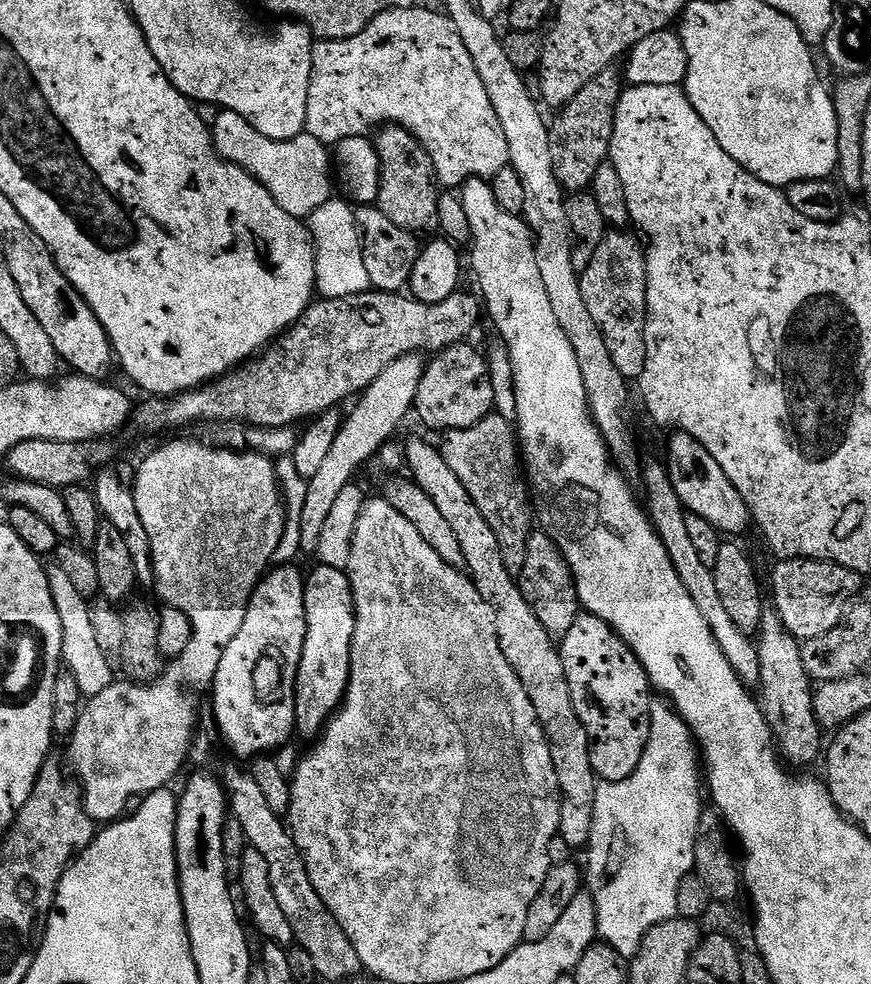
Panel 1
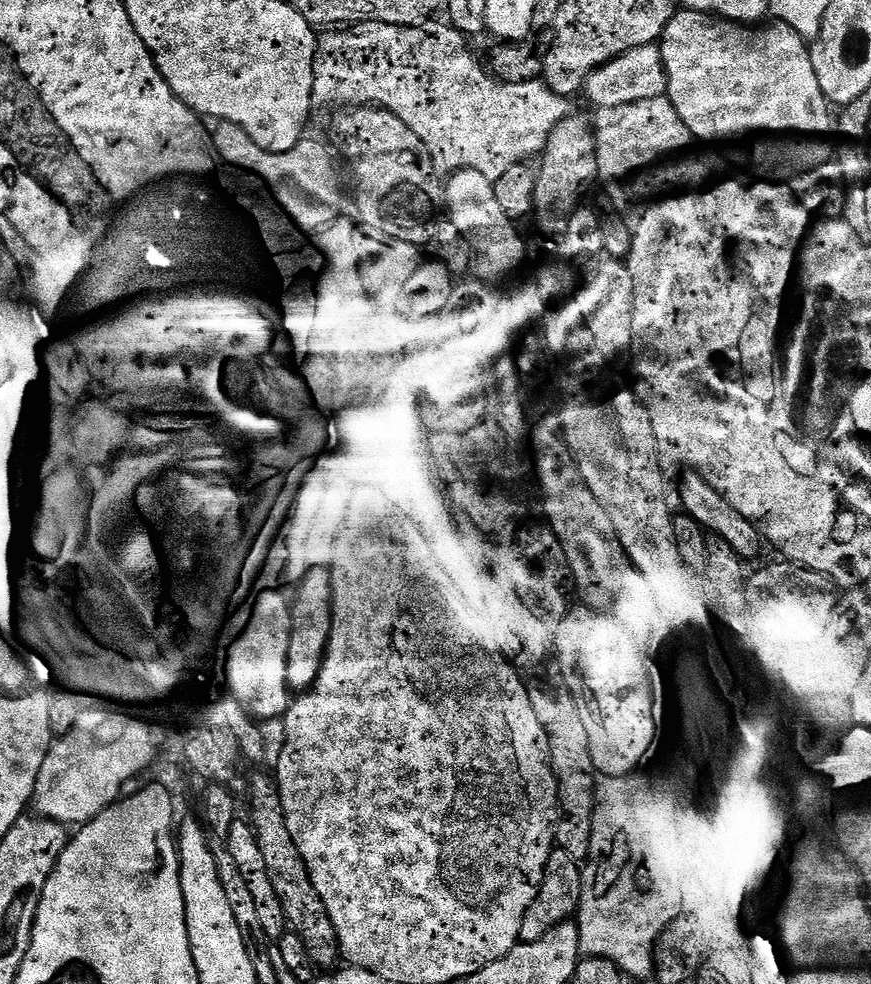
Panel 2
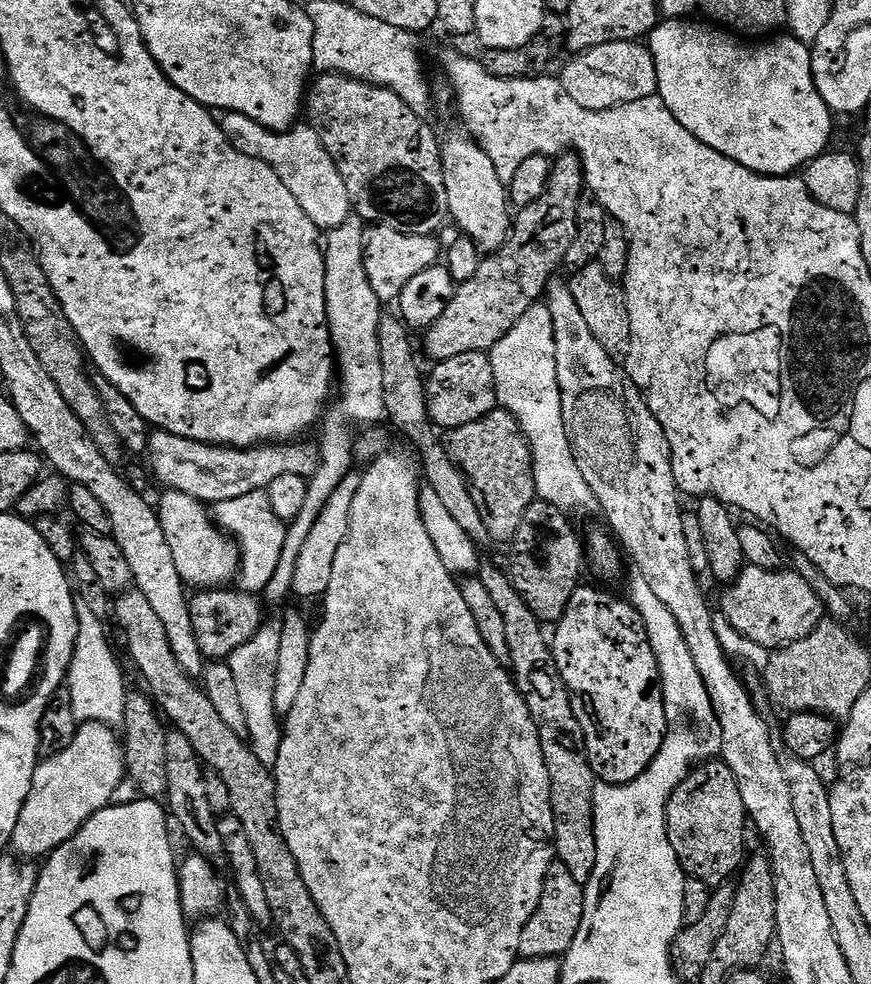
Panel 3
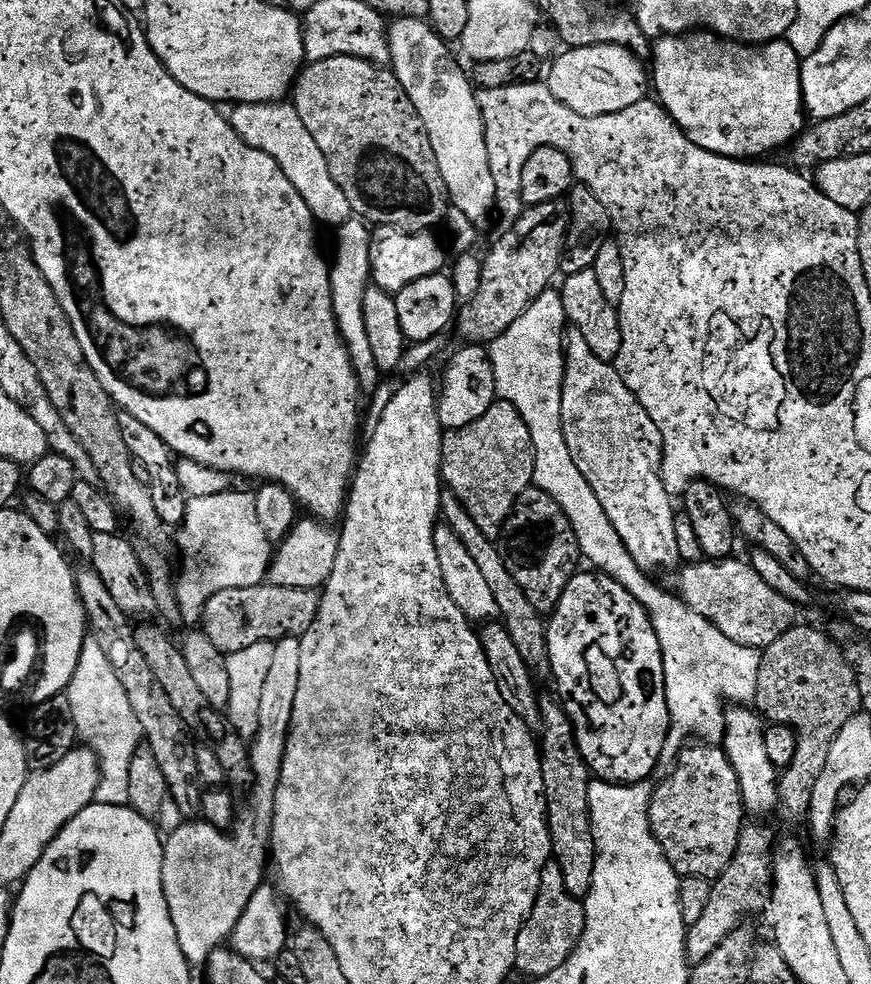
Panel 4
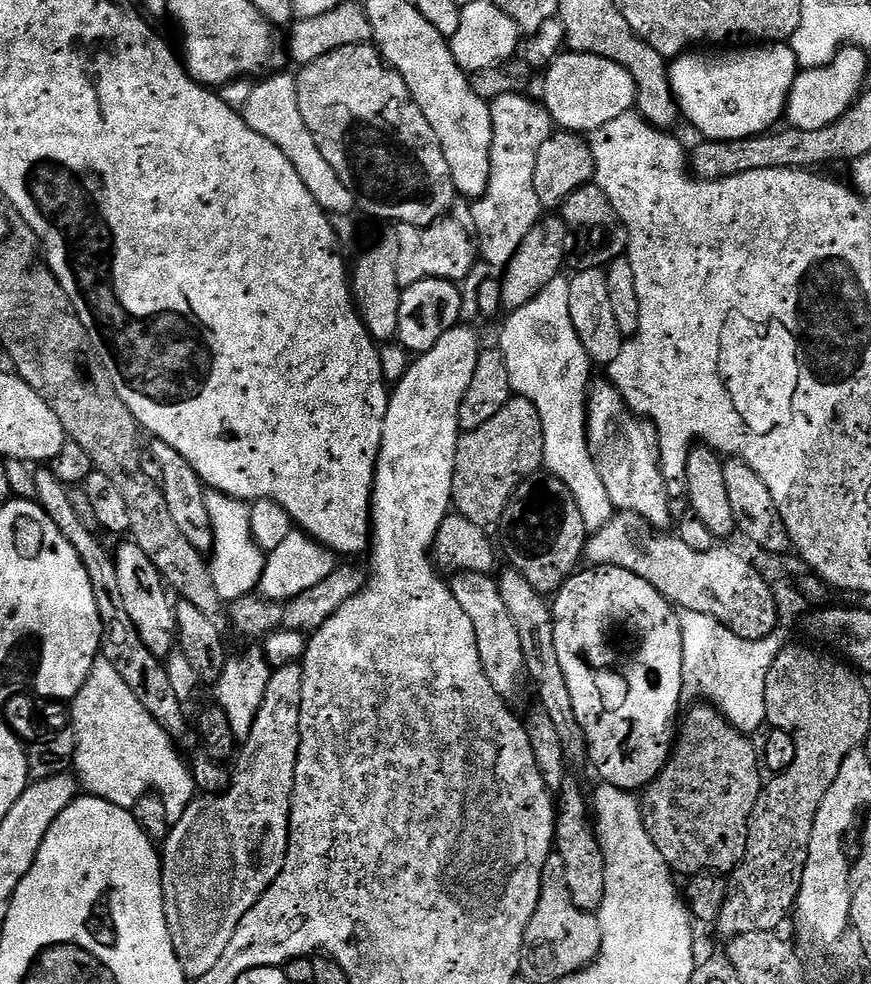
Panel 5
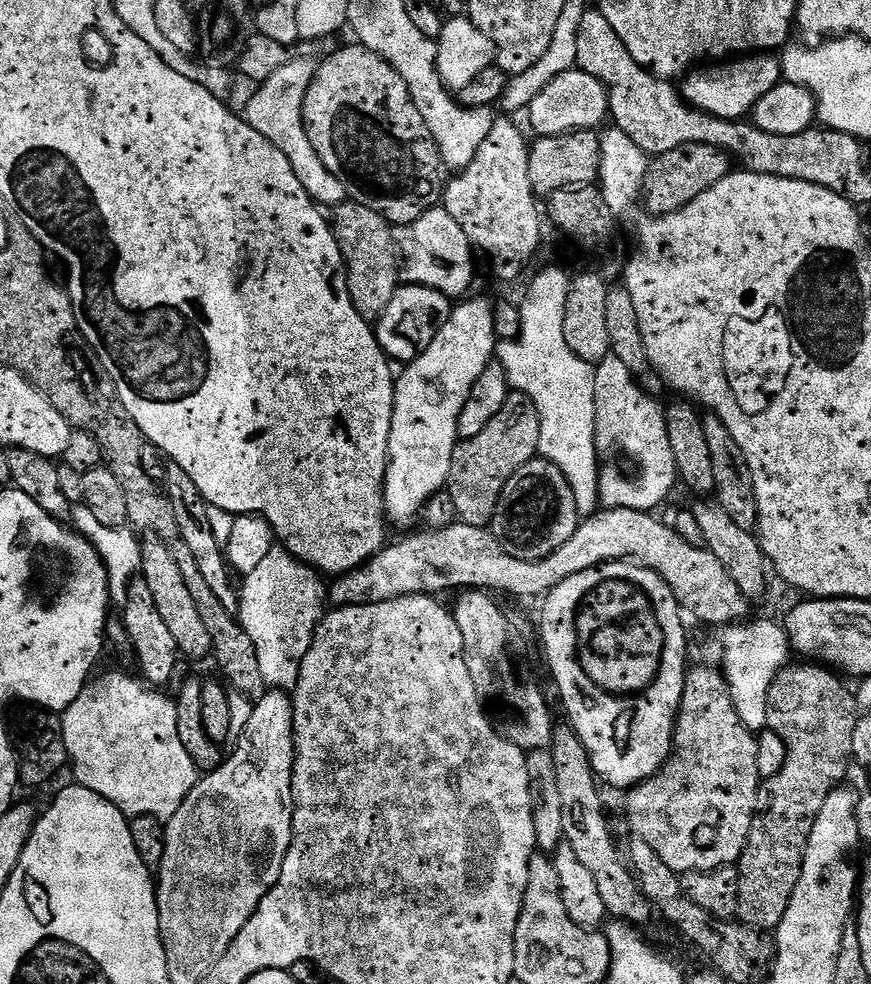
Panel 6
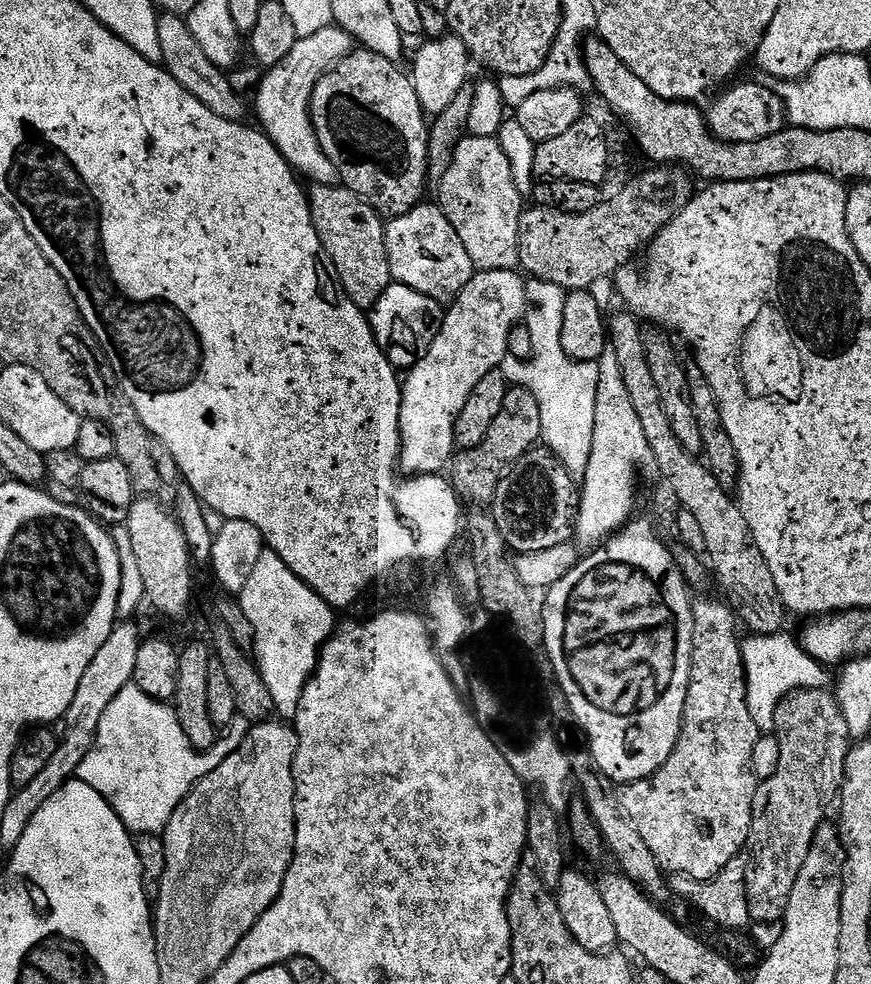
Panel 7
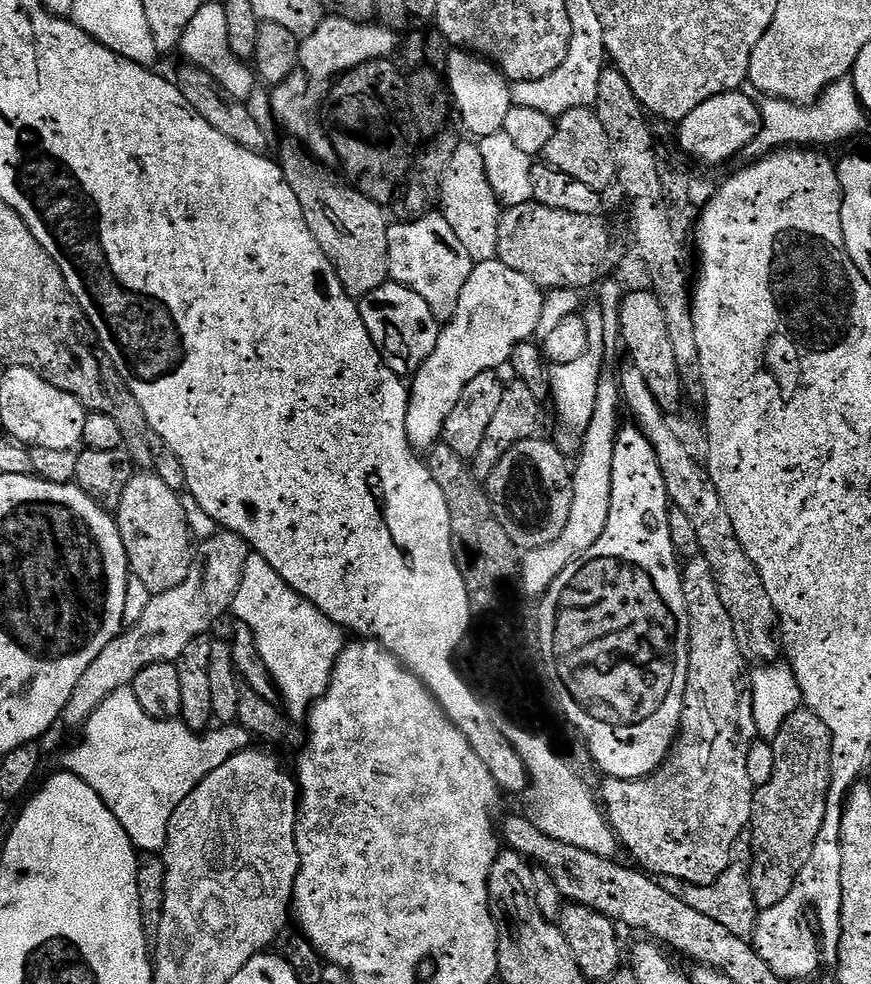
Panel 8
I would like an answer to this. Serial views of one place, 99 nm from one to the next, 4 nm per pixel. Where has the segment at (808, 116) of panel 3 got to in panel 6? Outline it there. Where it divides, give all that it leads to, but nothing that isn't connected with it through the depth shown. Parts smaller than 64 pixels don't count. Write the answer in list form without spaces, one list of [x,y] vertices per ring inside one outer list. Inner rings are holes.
[[[748,54],[743,58],[732,58],[727,62],[716,62],[711,66],[700,66],[687,73],[682,84],[682,95],[699,112],[717,116],[723,120],[743,121],[744,116],[755,109],[756,103],[775,84],[781,83],[782,64],[772,54]]]

